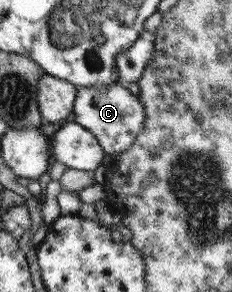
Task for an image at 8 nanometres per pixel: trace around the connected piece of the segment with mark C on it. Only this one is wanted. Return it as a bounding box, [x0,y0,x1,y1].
[71,83,144,155]

